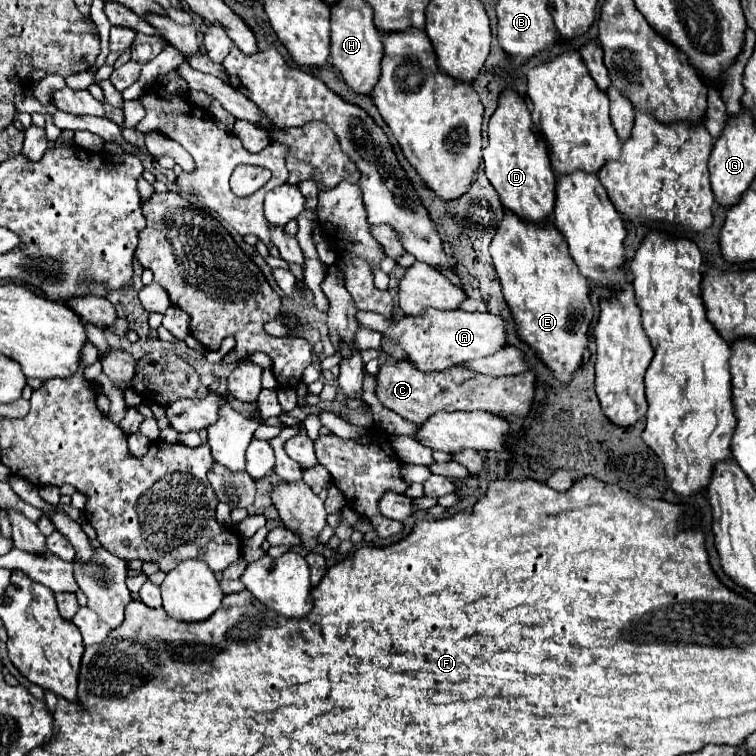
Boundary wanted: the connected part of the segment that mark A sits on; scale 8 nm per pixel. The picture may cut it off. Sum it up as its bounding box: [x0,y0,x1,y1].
[355,309,505,371]

